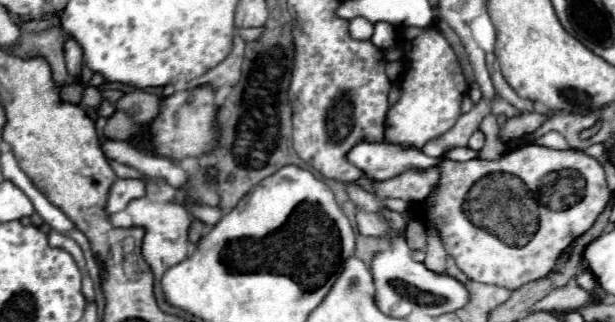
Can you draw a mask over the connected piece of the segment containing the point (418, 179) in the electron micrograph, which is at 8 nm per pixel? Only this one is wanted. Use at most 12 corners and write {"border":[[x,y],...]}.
{"border":[[408,170],[373,184],[379,198],[425,200],[440,170]]}

